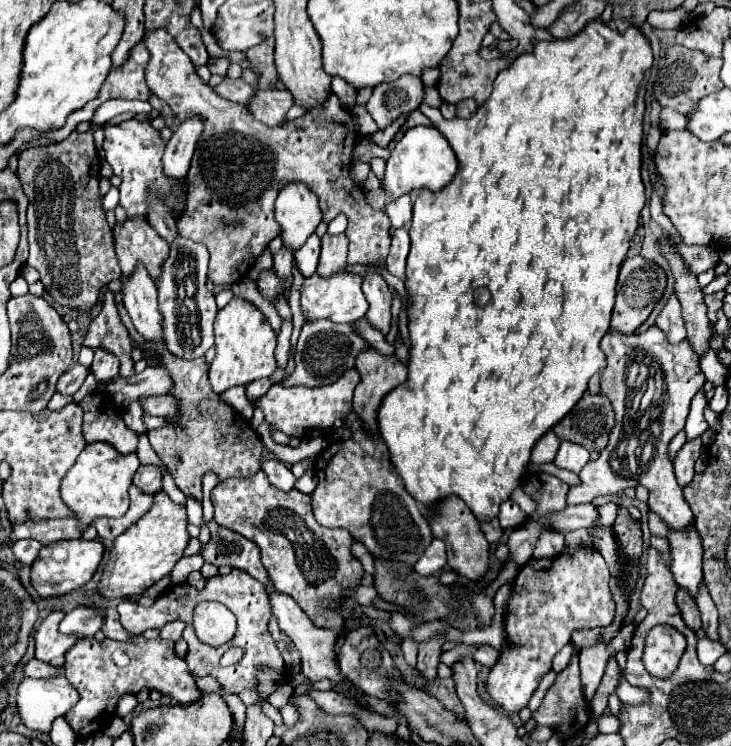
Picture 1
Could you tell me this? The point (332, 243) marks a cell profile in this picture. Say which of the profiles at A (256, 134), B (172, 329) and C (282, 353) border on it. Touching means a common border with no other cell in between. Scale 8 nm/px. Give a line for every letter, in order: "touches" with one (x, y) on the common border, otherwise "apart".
A: touches (347, 247)
B: apart
C: apart

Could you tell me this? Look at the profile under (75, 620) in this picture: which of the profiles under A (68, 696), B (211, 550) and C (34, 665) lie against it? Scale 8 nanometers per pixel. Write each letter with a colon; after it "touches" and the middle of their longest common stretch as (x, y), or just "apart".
A: apart
B: apart
C: apart

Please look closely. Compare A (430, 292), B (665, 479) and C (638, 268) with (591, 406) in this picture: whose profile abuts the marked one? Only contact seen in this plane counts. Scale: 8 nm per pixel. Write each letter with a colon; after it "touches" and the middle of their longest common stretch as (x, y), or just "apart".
A: touches (569, 410)
B: touches (613, 415)
C: apart

